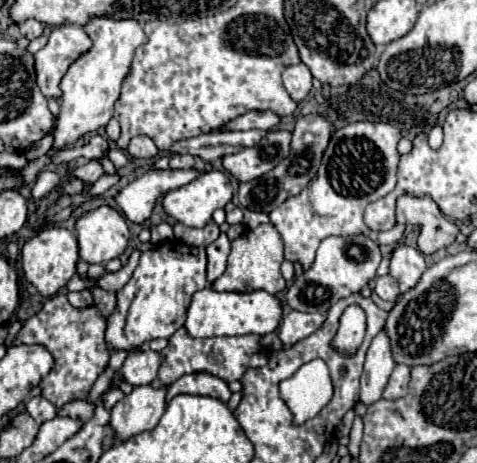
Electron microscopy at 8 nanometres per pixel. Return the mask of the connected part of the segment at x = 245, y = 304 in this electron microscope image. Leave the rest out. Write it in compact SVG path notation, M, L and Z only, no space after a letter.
M204 288L192 296L186 312L184 328L192 338L214 338L214 336L242 336L242 334L268 334L274 332L282 318L280 300L264 290L238 294L238 292L214 292Z

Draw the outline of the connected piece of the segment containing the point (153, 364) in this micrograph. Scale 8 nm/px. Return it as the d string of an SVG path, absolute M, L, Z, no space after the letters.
M144 348L128 354L120 372L128 384L146 386L158 376L158 368L160 368L160 354L150 348Z

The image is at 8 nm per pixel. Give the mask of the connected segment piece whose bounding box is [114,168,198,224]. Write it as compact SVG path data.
M148 170L122 188L114 200L130 222L140 224L150 218L160 196L192 182L196 176L196 170Z

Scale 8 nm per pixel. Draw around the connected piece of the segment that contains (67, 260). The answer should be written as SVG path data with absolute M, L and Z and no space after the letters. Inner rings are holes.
M48 226L48 228L42 228L34 238L30 238L22 252L22 270L24 270L24 276L30 284L36 286L36 290L50 298L54 294L58 294L60 290L66 288L68 280L76 274L76 264L78 264L78 238L74 232L62 228L62 226Z

